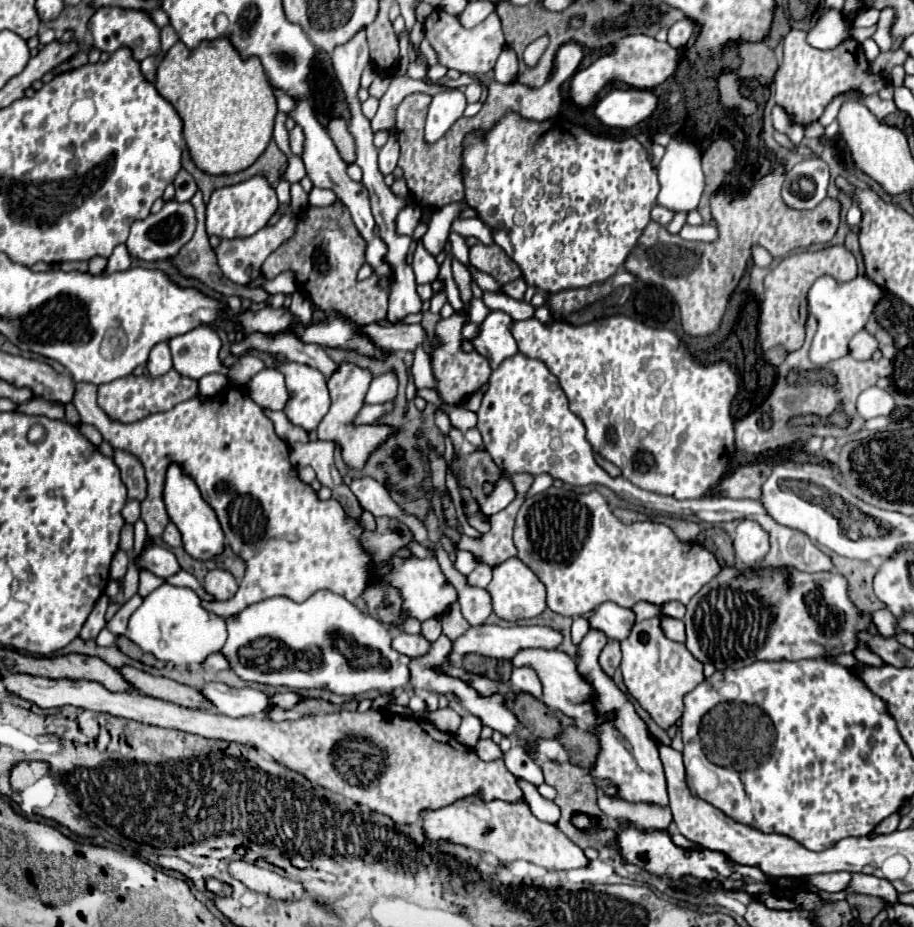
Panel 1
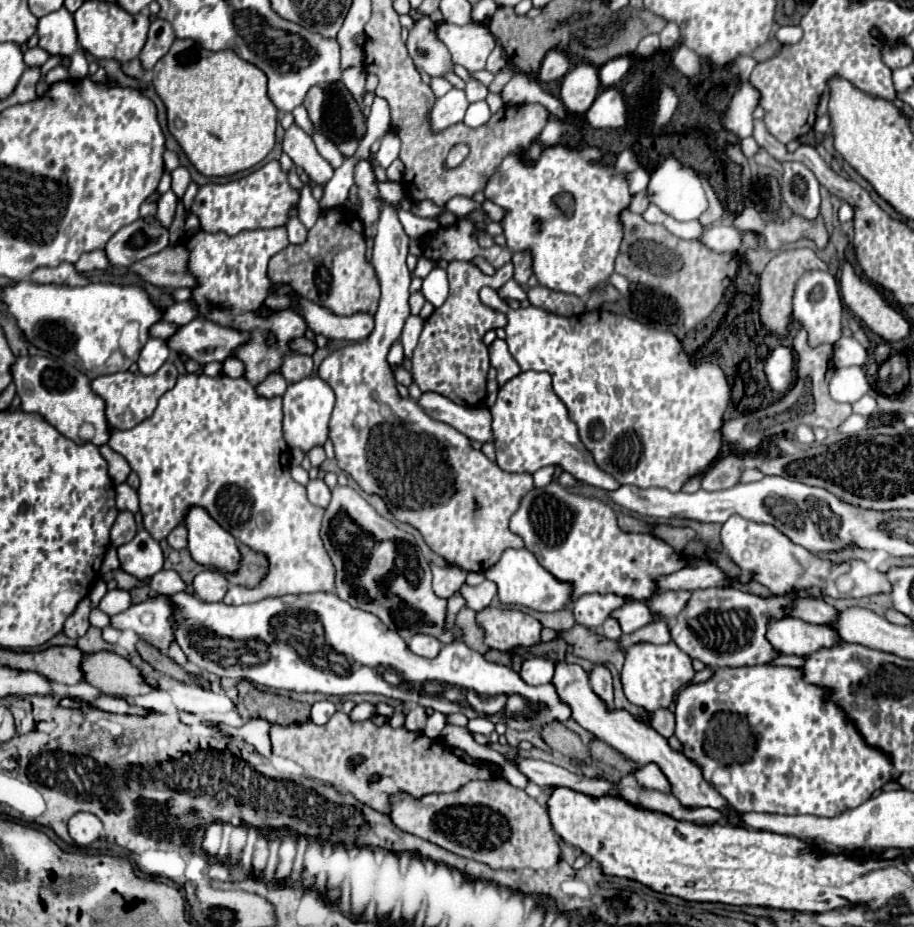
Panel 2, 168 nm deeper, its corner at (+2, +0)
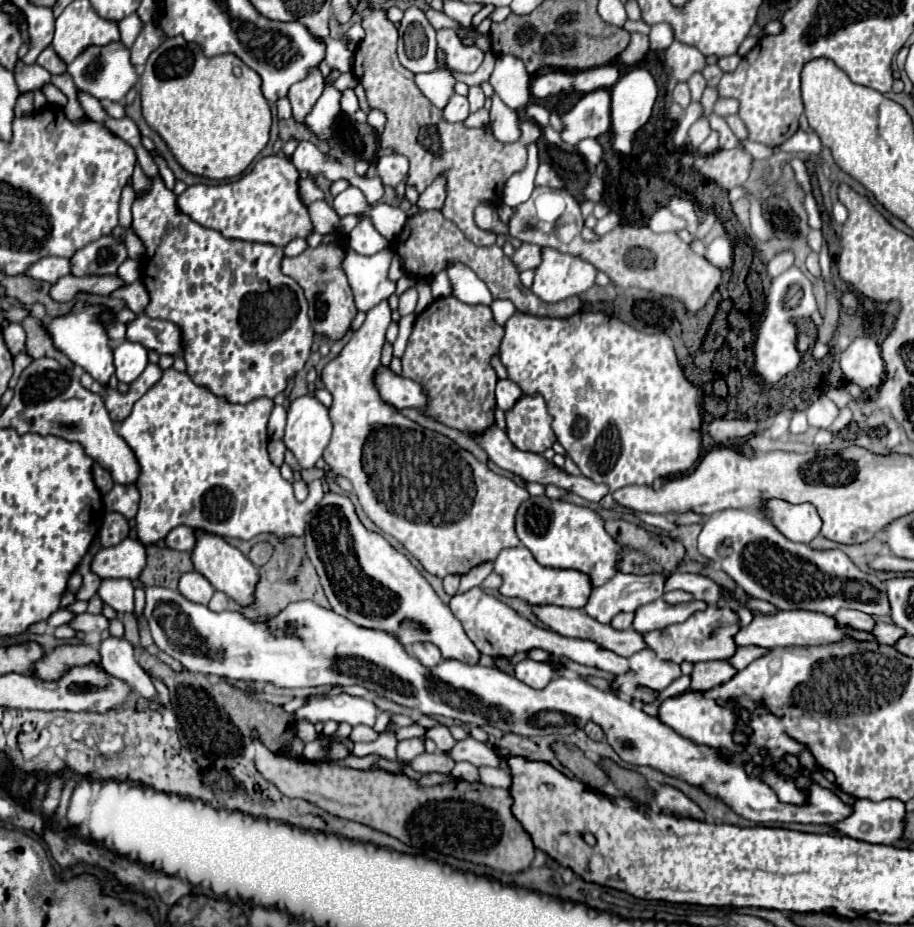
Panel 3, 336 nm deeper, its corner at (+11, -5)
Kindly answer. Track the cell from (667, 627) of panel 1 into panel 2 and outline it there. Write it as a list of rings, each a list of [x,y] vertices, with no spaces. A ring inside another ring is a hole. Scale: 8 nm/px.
[[[655,621],[653,625],[645,625],[629,635],[621,635],[617,639],[617,647],[621,651],[625,651],[627,647],[635,645],[635,643],[669,643],[671,637],[669,637],[669,627],[665,621]]]

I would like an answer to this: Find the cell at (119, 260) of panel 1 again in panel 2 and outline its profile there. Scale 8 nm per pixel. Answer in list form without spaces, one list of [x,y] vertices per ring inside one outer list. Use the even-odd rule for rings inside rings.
[[[89,251],[89,253],[83,253],[79,257],[79,261],[75,263],[77,273],[89,273],[89,271],[107,269],[107,267],[109,267],[109,259],[105,257],[105,251]]]

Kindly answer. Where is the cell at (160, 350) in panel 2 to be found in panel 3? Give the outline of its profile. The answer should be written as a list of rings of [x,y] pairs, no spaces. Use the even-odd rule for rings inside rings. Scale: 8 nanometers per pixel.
[[[124,342],[114,350],[114,366],[120,382],[134,382],[148,366],[148,350],[138,342]]]

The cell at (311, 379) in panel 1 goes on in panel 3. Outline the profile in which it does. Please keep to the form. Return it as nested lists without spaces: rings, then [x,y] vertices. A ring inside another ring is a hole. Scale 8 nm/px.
[[[312,394],[290,402],[282,442],[298,458],[302,468],[312,468],[330,442],[332,422],[328,408]]]

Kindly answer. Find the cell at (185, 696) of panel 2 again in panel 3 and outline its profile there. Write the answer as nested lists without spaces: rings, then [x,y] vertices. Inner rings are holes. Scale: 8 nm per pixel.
[[[106,638],[100,646],[100,656],[102,656],[102,668],[128,682],[136,692],[140,692],[148,700],[158,700],[158,692],[154,688],[154,682],[148,672],[140,668],[140,664],[134,660],[132,654],[132,644],[124,638]]]

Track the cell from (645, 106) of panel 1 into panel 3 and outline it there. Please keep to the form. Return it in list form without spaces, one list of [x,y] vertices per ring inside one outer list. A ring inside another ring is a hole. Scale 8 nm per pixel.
[[[594,90],[584,94],[562,120],[566,124],[562,140],[566,144],[576,146],[582,138],[598,138],[610,128],[610,92]]]

